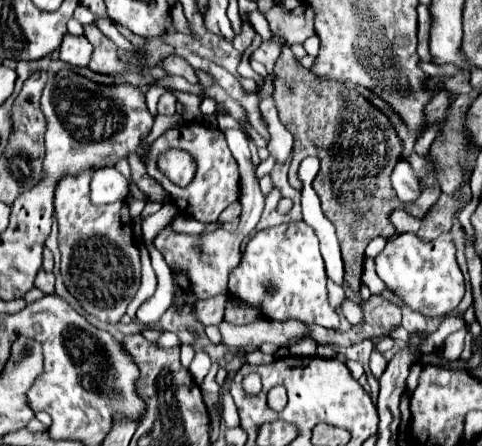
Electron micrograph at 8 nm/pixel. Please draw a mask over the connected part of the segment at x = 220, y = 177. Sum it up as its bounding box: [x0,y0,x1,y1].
[146,129,240,223]

